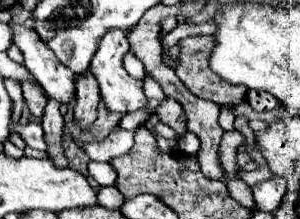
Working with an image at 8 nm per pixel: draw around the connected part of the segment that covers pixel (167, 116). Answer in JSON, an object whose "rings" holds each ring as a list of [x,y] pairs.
{"rings":[[[167,98],[159,108],[157,108],[157,116],[163,124],[171,126],[179,136],[187,132],[185,128],[185,112],[181,108],[181,104],[177,104],[173,98]]]}

